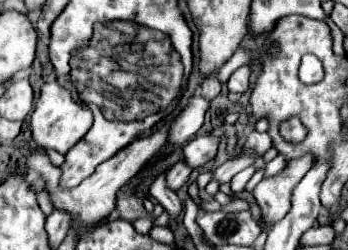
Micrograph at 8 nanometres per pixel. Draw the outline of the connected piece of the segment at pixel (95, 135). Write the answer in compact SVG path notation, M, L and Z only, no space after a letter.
M89 105L91 113L93 113L93 127L87 131L87 135L83 137L83 141L79 141L79 145L75 145L67 155L65 155L65 163L61 165L61 185L63 187L75 187L79 185L83 179L87 179L95 167L107 159L111 159L117 151L125 149L131 141L135 141L137 137L141 137L143 133L147 133L153 125L157 125L161 121L161 115L151 115L143 121L129 121L129 123L123 123L123 121L107 121L103 117L103 113L99 111L99 107L96 105Z

